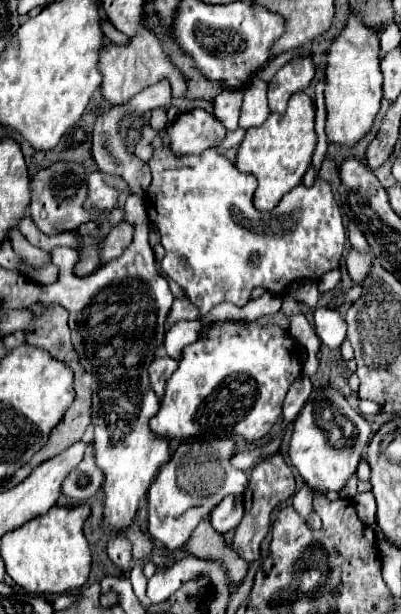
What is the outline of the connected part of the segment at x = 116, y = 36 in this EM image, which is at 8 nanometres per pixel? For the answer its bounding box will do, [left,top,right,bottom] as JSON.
[101,16,127,44]

